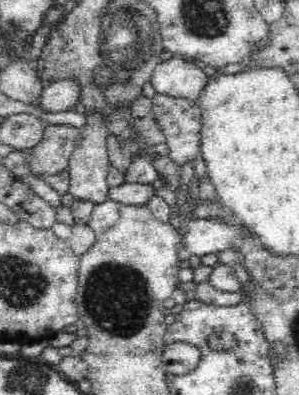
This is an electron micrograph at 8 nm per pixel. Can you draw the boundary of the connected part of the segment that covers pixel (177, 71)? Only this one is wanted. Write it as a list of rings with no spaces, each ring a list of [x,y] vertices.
[[[171,57],[155,66],[150,81],[157,94],[197,101],[209,78],[196,64]]]

